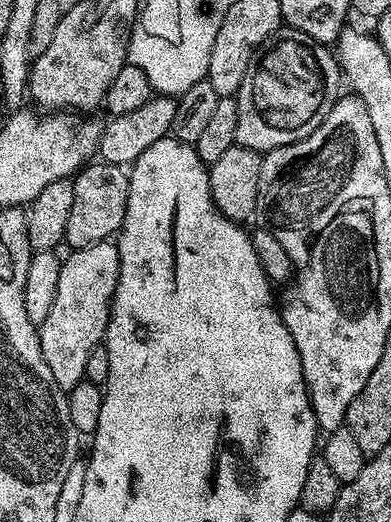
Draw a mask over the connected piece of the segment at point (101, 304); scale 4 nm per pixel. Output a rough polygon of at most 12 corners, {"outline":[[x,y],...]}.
{"outline":[[116,243],[61,261],[39,326],[60,388],[86,379],[119,282]]}

